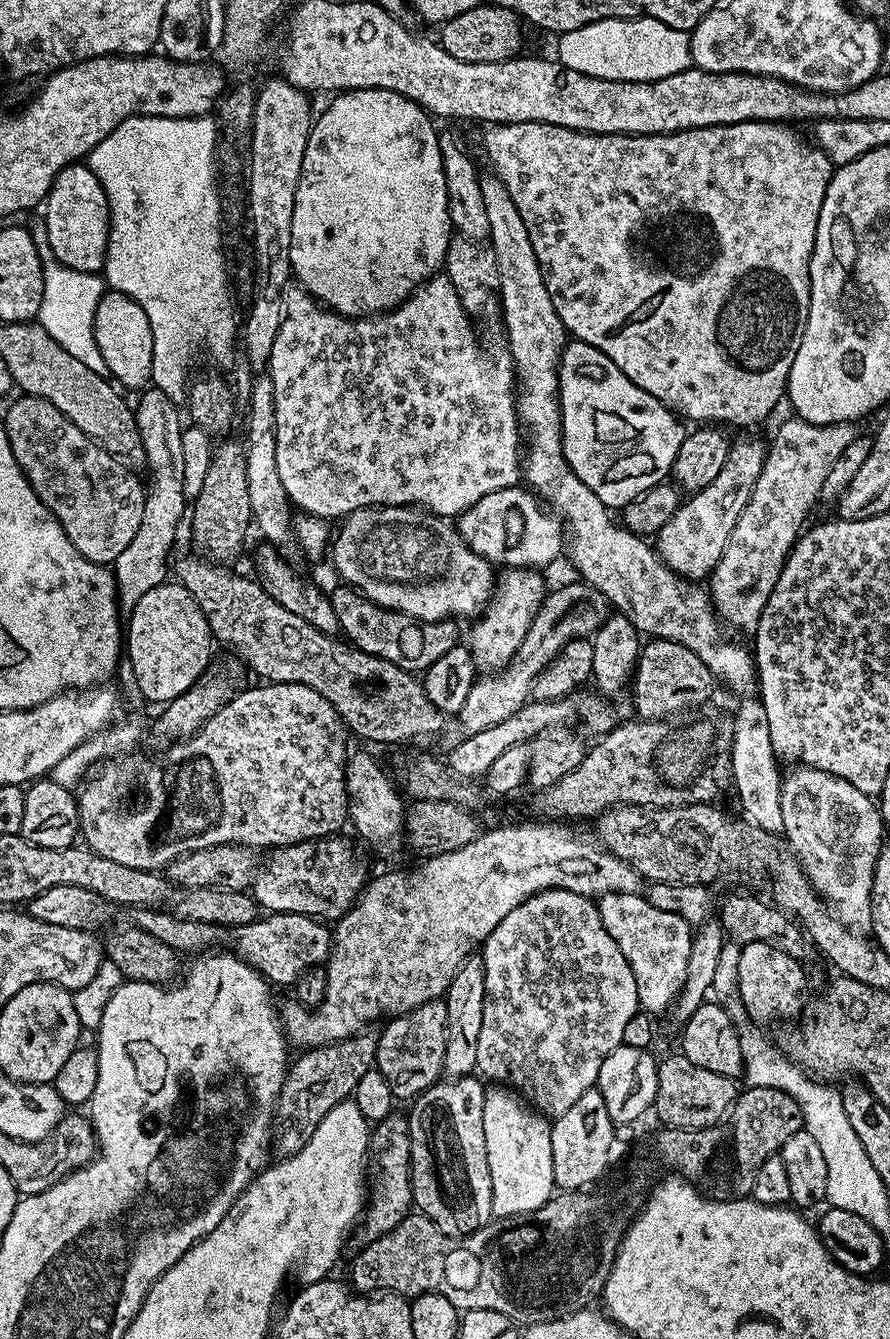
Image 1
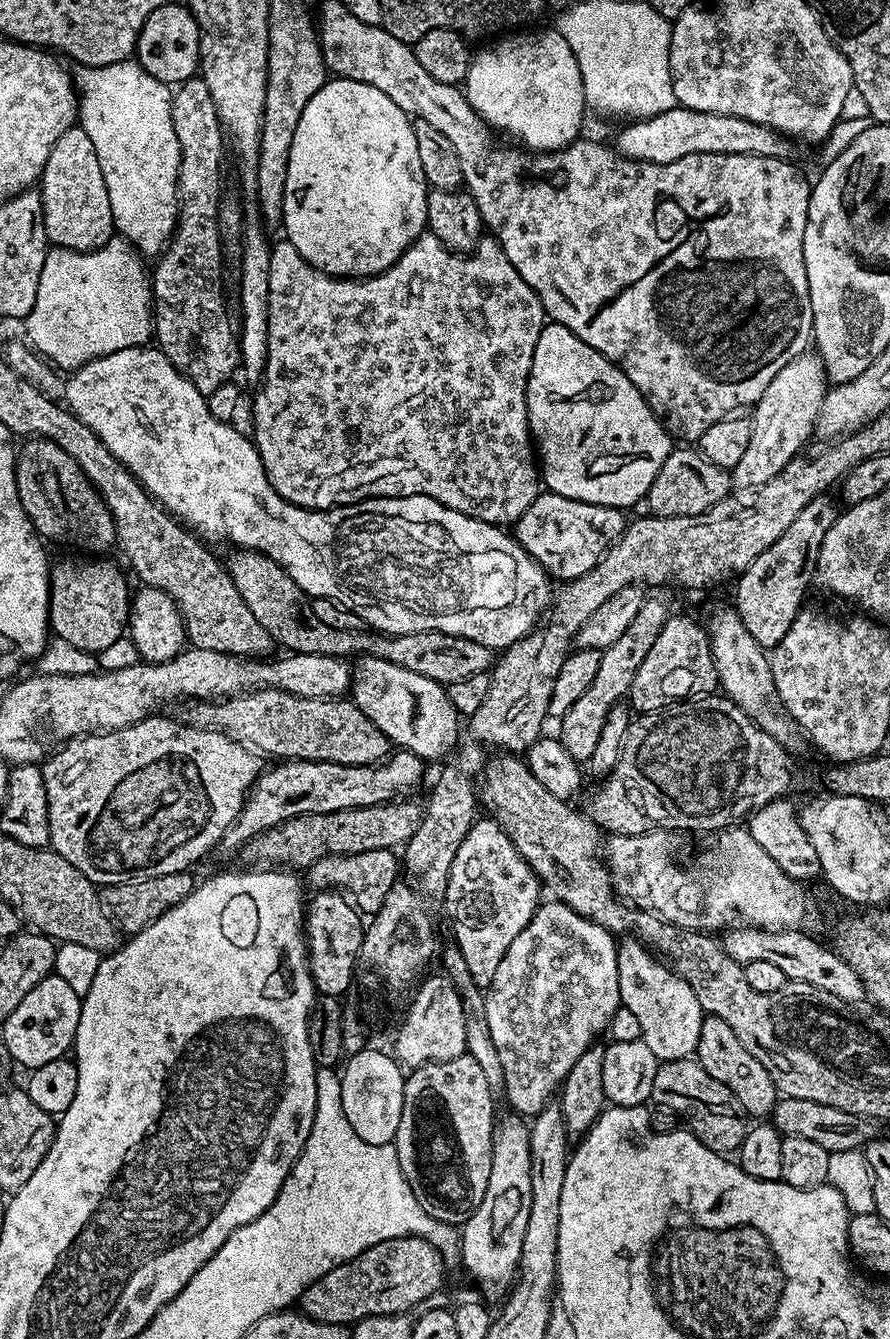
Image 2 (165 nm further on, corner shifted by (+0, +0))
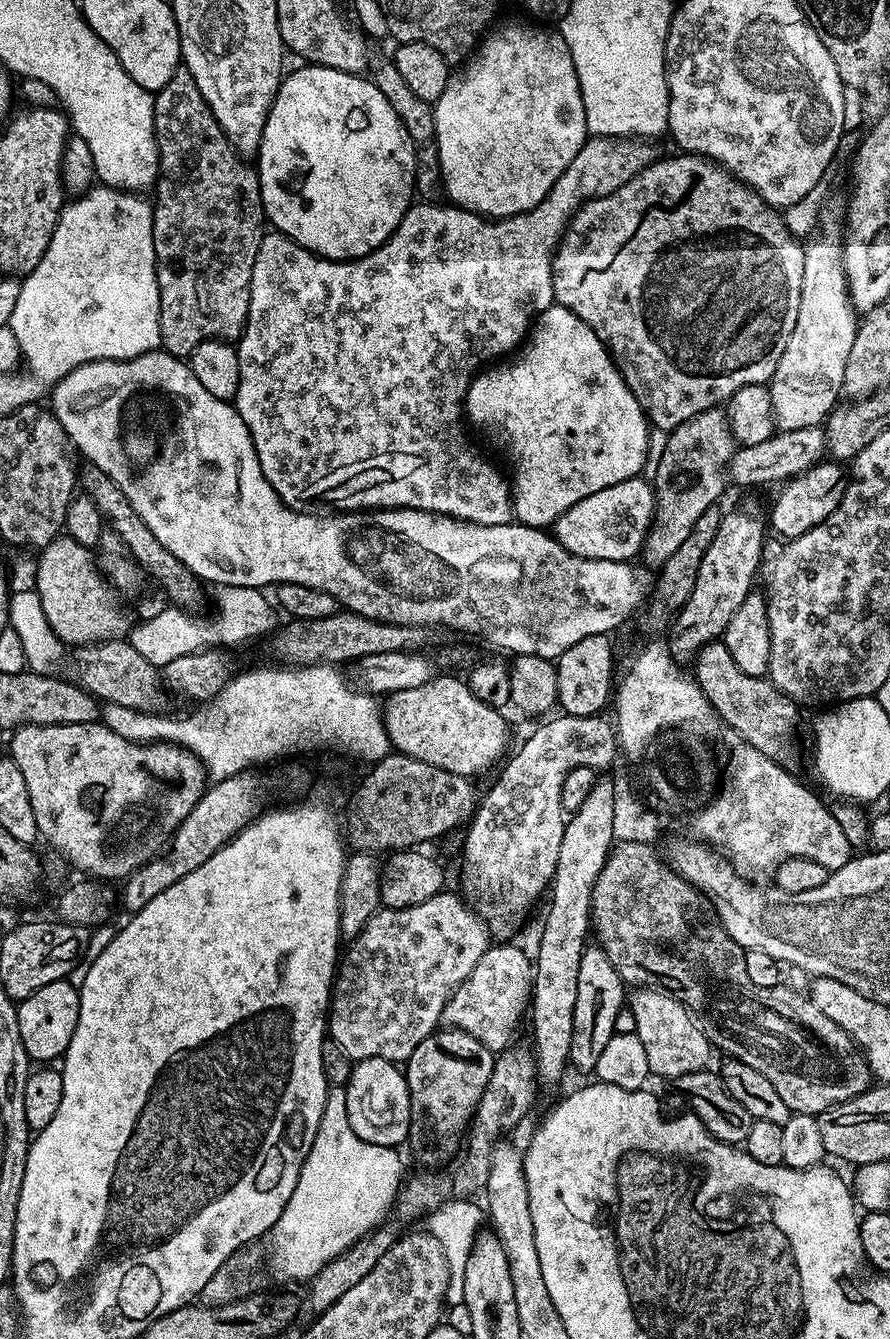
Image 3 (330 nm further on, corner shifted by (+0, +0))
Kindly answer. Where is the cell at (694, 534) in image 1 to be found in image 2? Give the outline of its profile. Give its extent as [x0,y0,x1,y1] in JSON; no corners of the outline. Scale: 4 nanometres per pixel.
[730,350,830,489]

